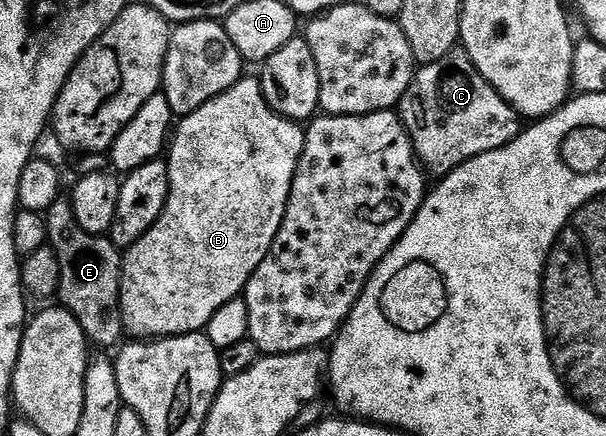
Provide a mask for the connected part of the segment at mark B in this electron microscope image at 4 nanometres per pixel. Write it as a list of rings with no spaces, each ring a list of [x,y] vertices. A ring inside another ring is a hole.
[[[241,78],[238,83],[231,85],[223,93],[219,93],[211,101],[207,101],[199,109],[184,116],[176,124],[171,135],[171,142],[167,147],[167,162],[169,165],[169,196],[167,205],[163,205],[163,213],[159,213],[159,221],[135,241],[125,252],[121,261],[121,319],[126,328],[138,327],[145,337],[168,337],[170,335],[187,335],[190,333],[204,332],[206,325],[215,317],[215,309],[223,309],[227,301],[238,298],[244,292],[249,283],[249,278],[255,273],[255,269],[267,257],[271,245],[275,241],[275,233],[279,233],[279,225],[285,216],[287,201],[291,193],[293,178],[297,172],[297,166],[301,160],[301,154],[305,148],[306,128],[298,120],[289,119],[279,114],[274,107],[265,100],[265,94],[261,88],[260,78]]]

